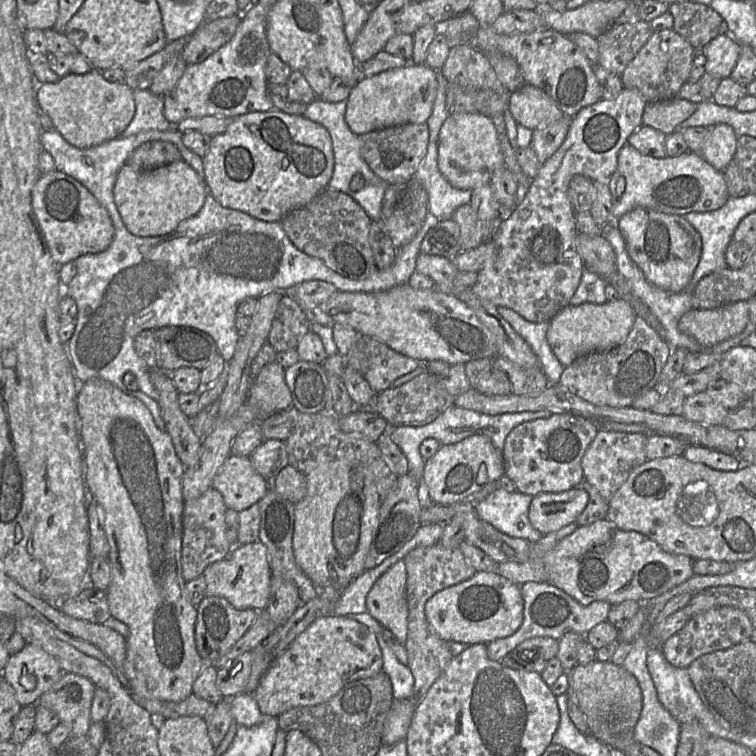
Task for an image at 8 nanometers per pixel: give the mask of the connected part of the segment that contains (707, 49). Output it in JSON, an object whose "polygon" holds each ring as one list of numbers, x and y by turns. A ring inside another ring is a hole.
{"polygon":[[721,34,702,47,707,73,727,78,734,70,742,51,742,44,730,34]]}

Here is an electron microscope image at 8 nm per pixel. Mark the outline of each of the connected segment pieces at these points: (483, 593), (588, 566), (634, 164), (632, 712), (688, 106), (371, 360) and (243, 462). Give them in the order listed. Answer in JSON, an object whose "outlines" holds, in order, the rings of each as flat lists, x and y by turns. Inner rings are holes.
{"outlines":[[[477,571,471,578,435,593,425,604,430,627,449,642,488,644,515,633,523,621,520,585,497,572]],[[605,519,578,526,545,556,549,582,582,605,606,601,611,605,625,600,646,602,690,579,693,559,665,551,656,542,636,531,624,531]],[[629,147,629,148,622,148,620,153,618,154,618,159,617,159,617,169,614,172,614,174,611,176,609,180,609,189,612,195,613,199,613,206,612,206,612,219,611,223,616,223,617,220,623,216,625,213,638,208,638,207,643,207,643,208,648,208,651,210,655,210,658,212,663,212,666,214,673,214,673,215,681,215,684,216,690,212,709,212,709,211,714,211,719,208,721,208,727,200,729,199,729,193,728,193,728,187,725,179,724,172,718,171,715,169,710,163,708,163,699,153,694,153,691,151,688,151,678,157,665,157,665,158,654,158,648,155,643,155,641,154,637,149,634,147]],[[595,659,588,664,576,664,567,672,569,691,586,716,590,734,610,749,617,749,614,747,615,734,623,728,634,729,642,710,642,693,637,679,610,660]],[[678,96,669,100,647,103,642,114,642,125,657,129,666,135,675,131,689,118,698,104]],[[373,337,367,339,366,355,368,371,364,376,376,393,388,389,397,378,423,364,420,360,405,356]],[[231,453,219,468,212,486,220,492,227,508,240,512,257,504,270,488,270,482,255,470,249,457]]]}

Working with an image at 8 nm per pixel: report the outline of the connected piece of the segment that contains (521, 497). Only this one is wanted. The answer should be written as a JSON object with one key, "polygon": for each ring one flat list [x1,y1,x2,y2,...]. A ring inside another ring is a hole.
{"polygon":[[497,488,487,497,474,503,478,517,498,531,534,543,542,536,530,523,529,505,533,496,517,490,508,492]]}

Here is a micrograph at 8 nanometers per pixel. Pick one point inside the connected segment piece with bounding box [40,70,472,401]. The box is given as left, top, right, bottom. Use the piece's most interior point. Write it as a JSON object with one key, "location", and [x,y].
{"location":[196,276]}

